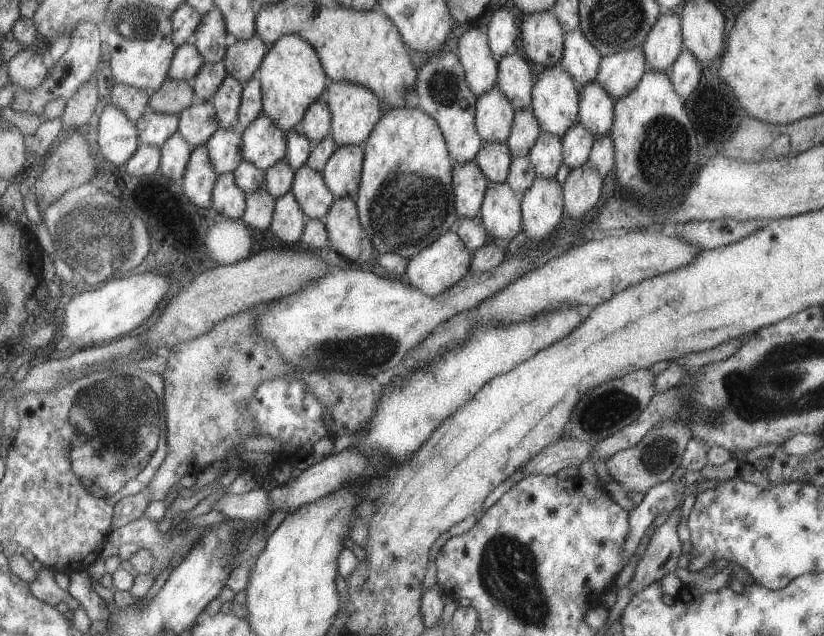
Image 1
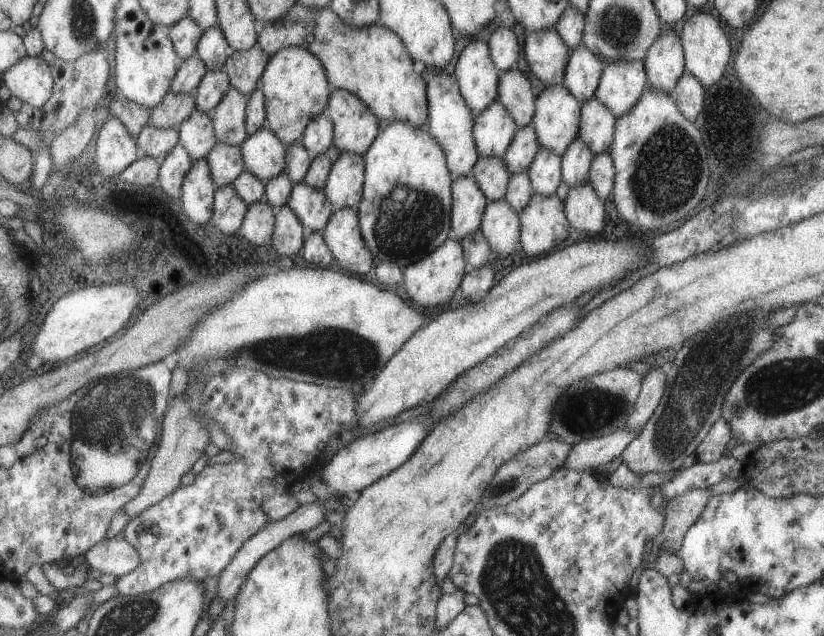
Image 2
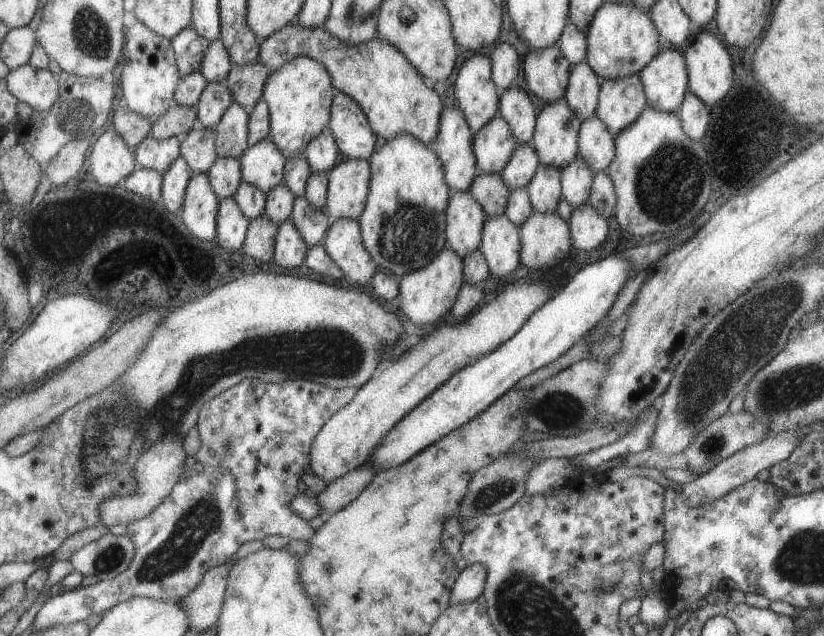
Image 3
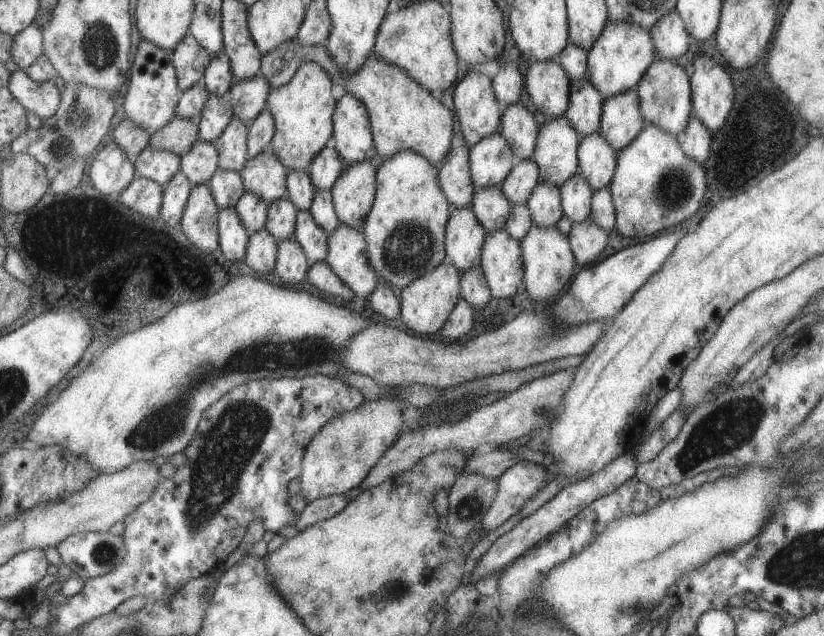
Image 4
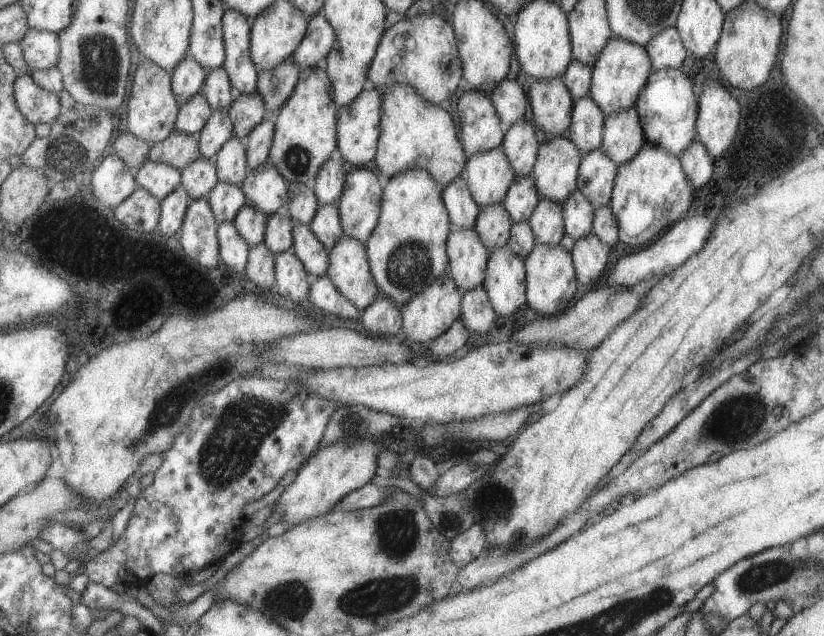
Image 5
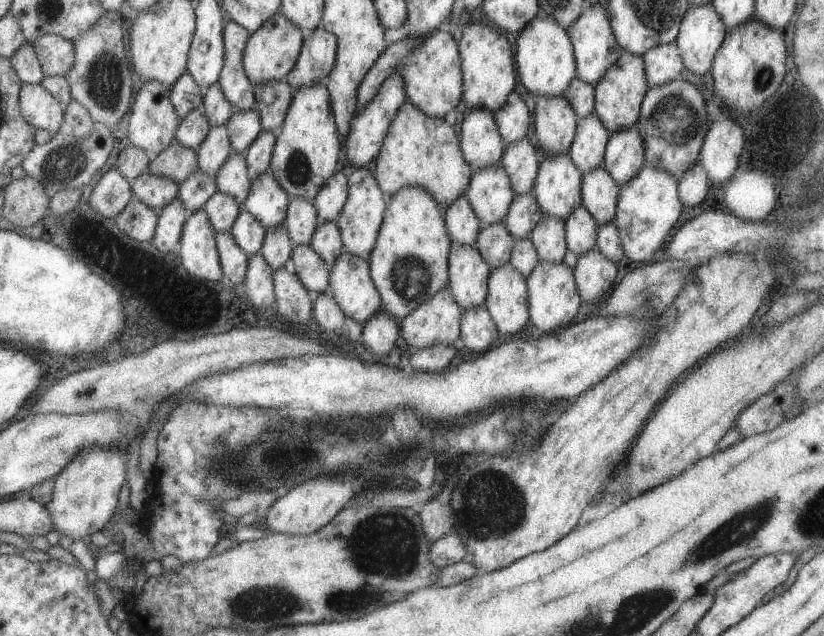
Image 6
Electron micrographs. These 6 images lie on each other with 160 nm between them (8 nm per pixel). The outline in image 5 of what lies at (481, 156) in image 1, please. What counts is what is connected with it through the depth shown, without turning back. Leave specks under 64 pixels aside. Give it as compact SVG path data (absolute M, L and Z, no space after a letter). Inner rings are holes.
M493 203L479 207L472 227L490 251L506 244L511 225L512 220L502 203Z

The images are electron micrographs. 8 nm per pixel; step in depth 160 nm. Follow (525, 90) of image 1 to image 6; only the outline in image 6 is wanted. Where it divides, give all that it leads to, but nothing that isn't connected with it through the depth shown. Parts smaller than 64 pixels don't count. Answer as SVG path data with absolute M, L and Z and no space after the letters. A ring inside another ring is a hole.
M526 136L504 145L499 164L506 170L515 194L532 190L540 162L537 156L535 147L527 141Z

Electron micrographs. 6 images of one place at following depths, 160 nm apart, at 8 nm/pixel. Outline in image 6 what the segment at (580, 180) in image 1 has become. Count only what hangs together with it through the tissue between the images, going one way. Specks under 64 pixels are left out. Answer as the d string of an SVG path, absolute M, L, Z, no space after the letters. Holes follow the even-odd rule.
M594 246L576 258L573 274L579 296L591 304L611 290L617 268Z

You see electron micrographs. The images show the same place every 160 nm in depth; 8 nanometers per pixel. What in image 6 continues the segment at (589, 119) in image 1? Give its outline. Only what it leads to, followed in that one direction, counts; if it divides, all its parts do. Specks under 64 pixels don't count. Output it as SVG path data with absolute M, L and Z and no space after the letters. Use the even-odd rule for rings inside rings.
M596 166L581 175L580 191L582 205L599 225L612 221L619 189L602 166Z

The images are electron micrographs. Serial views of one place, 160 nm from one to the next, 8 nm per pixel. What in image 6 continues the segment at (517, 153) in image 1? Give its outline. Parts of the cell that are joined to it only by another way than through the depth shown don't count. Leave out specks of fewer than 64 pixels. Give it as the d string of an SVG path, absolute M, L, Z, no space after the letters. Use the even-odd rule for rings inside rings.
M532 191L515 194L503 218L504 225L515 241L524 239L540 221L542 213Z

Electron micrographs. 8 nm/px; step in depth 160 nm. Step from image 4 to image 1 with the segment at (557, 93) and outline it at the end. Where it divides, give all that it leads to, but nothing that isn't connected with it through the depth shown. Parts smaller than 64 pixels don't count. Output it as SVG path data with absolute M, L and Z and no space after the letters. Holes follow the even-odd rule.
M551 12L523 14L519 30L523 52L531 62L546 67L561 58L565 32Z

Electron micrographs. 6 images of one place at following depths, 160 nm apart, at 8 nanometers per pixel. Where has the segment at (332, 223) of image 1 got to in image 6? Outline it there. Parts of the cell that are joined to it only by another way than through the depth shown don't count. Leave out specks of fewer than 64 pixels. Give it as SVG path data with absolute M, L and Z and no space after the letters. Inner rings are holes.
M343 250L329 269L329 293L343 314L363 324L381 310L381 297L371 280L367 260Z

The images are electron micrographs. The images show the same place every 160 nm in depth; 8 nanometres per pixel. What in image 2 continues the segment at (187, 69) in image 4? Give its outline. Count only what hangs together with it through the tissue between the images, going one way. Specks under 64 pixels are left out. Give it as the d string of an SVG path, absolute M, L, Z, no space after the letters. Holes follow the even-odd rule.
M188 14L167 29L173 50L181 60L196 54L196 42L204 30Z

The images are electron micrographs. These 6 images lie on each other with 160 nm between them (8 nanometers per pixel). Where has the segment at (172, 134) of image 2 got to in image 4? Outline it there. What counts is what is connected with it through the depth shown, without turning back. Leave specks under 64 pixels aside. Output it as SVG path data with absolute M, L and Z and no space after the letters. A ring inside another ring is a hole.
M149 144L139 152L135 162L136 176L157 182L162 187L180 170L180 156L166 150L153 150Z

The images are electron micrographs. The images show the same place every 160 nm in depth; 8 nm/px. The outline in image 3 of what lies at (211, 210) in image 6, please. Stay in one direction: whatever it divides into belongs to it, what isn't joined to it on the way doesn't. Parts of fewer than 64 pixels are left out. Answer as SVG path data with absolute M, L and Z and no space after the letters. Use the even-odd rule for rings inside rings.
M218 156L206 172L209 184L218 199L232 196L242 181L240 159Z

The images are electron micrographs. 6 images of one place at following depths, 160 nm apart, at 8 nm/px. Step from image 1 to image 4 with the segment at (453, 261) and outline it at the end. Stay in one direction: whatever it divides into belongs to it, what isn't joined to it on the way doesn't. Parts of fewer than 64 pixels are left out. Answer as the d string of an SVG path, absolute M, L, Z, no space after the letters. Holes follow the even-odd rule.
M444 260L433 270L427 271L422 277L407 283L401 290L397 290L400 304L398 322L415 335L427 337L439 330L460 297L460 275L449 260Z

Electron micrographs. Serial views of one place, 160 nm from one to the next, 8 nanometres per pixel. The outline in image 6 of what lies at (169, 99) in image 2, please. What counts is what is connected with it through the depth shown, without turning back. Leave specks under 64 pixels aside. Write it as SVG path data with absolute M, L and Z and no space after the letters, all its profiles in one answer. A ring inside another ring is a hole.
M173 140L159 154L150 158L147 168L151 174L170 178L177 184L197 169L196 151L177 140Z

